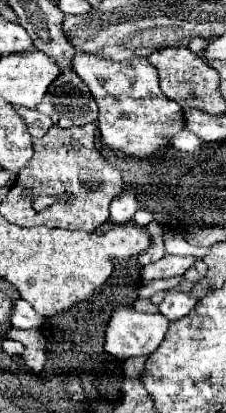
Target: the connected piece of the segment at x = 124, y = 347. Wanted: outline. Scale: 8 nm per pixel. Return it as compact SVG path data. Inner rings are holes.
M131 306L115 308L105 330L105 352L117 360L149 356L163 342L169 320L161 314L137 312Z

